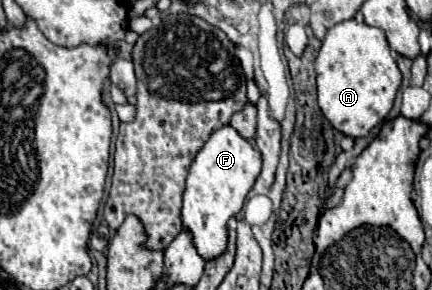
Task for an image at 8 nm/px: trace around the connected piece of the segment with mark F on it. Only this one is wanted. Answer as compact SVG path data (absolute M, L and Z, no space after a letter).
M221 127L211 133L205 147L197 153L191 163L183 207L181 207L181 227L191 233L193 245L203 261L213 261L227 251L227 223L241 211L243 201L261 173L261 155L253 143L239 137L233 127Z

